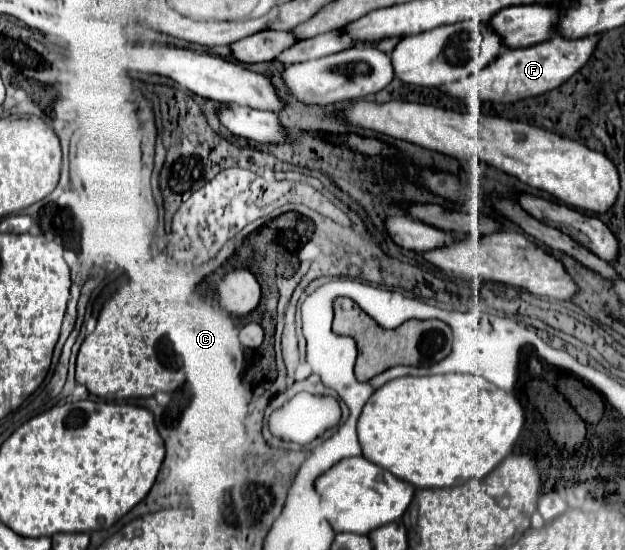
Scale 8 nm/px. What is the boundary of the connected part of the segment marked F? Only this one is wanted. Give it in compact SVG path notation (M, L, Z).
M602 33L580 37L574 41L566 41L566 37L554 37L544 43L524 47L524 49L504 49L502 55L494 59L480 73L460 79L456 83L446 83L440 89L452 97L478 99L478 101L500 101L500 103L510 103L510 101L518 101L524 97L540 95L550 89L556 89L560 83L572 77L588 61L600 37Z

